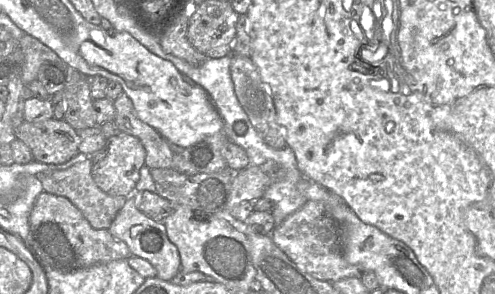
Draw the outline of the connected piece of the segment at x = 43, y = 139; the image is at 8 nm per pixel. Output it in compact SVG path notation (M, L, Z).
M50 118L36 123L23 121L16 129L16 138L30 148L34 160L46 164L65 163L79 152L79 131L75 130L64 119Z

